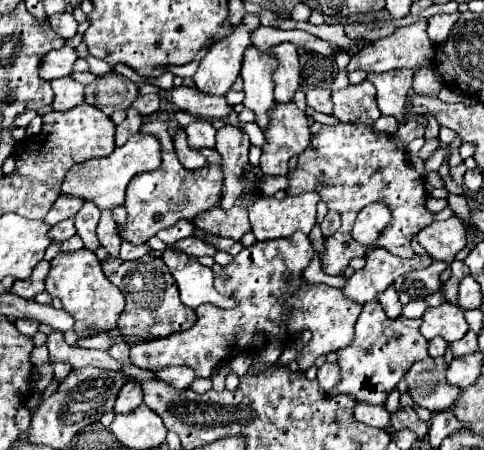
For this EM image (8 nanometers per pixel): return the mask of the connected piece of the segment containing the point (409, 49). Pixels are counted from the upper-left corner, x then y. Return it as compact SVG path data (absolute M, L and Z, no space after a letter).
M418 21L410 27L398 29L390 37L384 37L384 39L364 45L346 65L346 73L352 73L356 69L362 69L366 73L382 73L382 71L390 71L390 69L398 69L398 67L410 67L410 69L430 67L432 57L434 57L434 47L426 35L426 21Z

